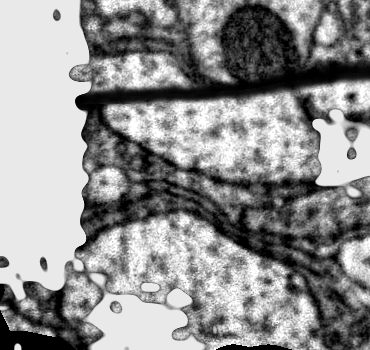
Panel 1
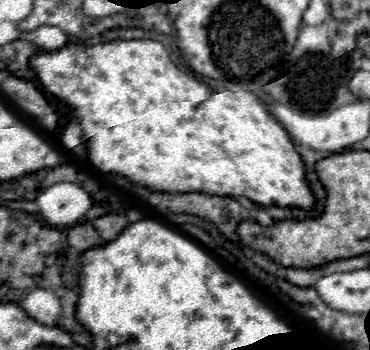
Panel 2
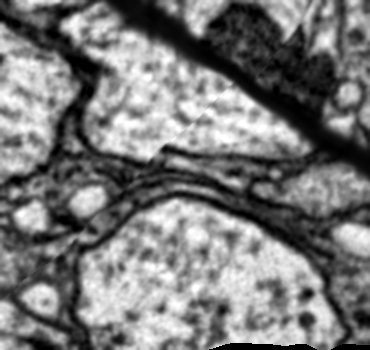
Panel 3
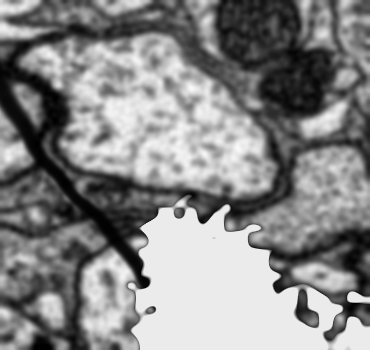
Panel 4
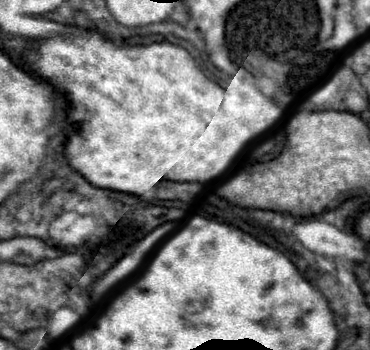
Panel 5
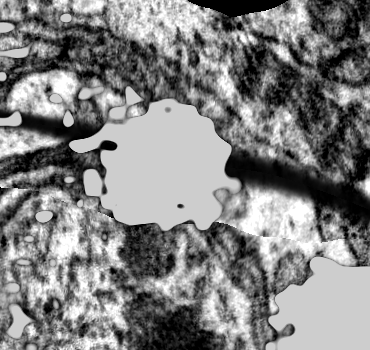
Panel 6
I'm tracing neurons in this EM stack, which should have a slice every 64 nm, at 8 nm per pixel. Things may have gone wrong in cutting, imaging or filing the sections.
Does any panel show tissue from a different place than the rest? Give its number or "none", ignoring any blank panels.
6

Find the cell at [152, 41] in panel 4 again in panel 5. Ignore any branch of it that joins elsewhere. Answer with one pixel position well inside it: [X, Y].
[152, 127]

